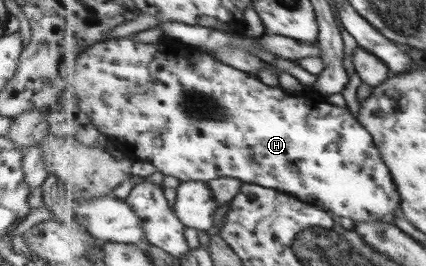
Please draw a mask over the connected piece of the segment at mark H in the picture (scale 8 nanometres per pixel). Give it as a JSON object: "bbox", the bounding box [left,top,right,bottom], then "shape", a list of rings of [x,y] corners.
{"bbox":[58,36,401,223],"shape":[[[131,36],[107,39],[88,47],[79,54],[75,69],[75,77],[73,77],[73,70],[67,70],[67,77],[63,77],[63,89],[60,91],[58,106],[80,120],[84,119],[93,123],[101,133],[116,141],[124,155],[128,156],[133,163],[150,162],[161,175],[172,175],[180,182],[207,183],[222,177],[235,177],[249,184],[267,186],[268,189],[290,194],[300,201],[320,206],[325,211],[340,217],[349,217],[354,223],[376,223],[377,221],[395,223],[396,221],[396,213],[401,208],[401,195],[397,191],[397,185],[371,133],[361,125],[357,118],[353,117],[347,106],[341,108],[325,102],[320,97],[315,98],[310,94],[293,95],[280,86],[265,85],[265,82],[255,75],[245,70],[239,71],[236,66],[227,65],[205,53],[173,55],[167,59],[167,49],[163,47],[163,43],[141,43],[135,41]]]}

